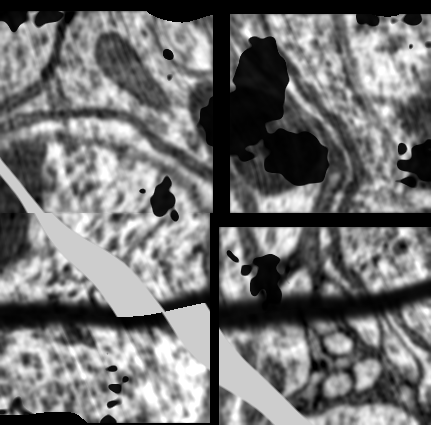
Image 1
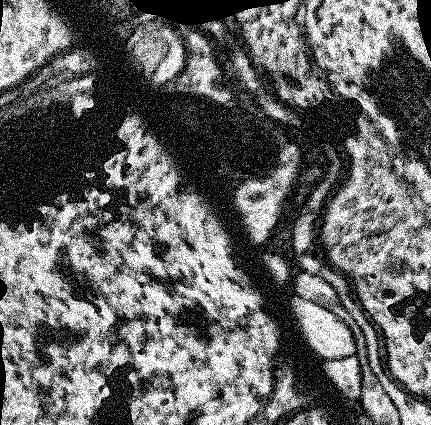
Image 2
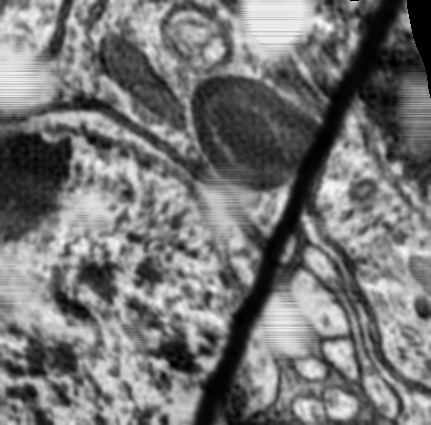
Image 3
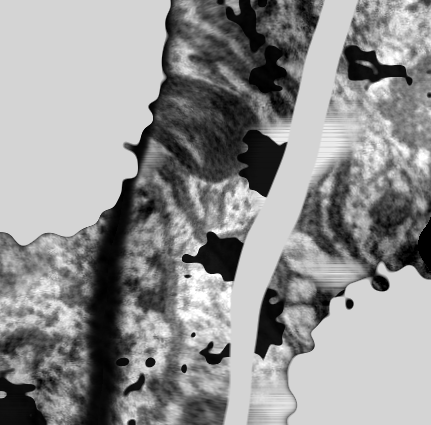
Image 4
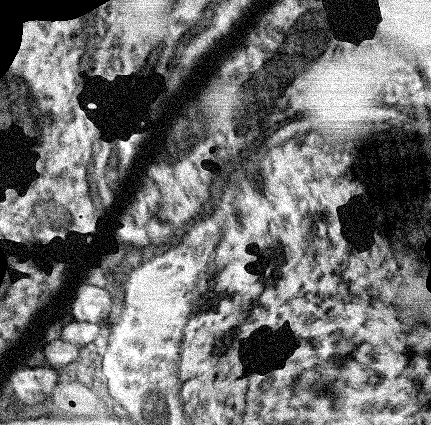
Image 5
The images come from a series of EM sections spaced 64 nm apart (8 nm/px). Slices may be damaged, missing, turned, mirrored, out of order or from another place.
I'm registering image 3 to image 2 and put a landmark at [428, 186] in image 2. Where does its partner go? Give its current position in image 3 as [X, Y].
[394, 167]

